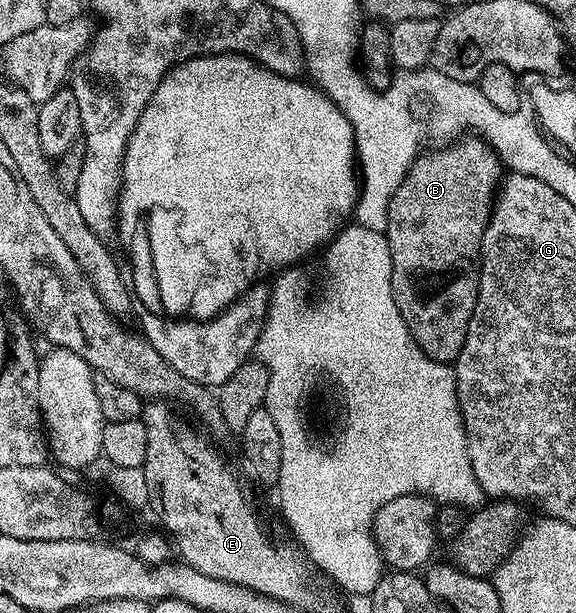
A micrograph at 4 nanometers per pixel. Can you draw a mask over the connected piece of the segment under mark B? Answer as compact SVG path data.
M461 138L453 143L437 146L421 154L421 156L412 163L410 170L406 174L406 178L402 178L398 190L390 198L386 235L389 244L390 258L393 264L392 293L394 294L394 302L402 314L402 318L406 322L406 326L414 338L414 342L431 360L437 360L443 364L452 364L459 358L462 346L466 342L470 318L474 314L474 306L476 305L476 292L480 288L480 265L478 263L480 259L480 243L482 242L482 234L488 225L488 219L492 216L492 206L500 187L501 179L502 165L499 156L497 156L492 147L490 147L485 140L479 138Z

